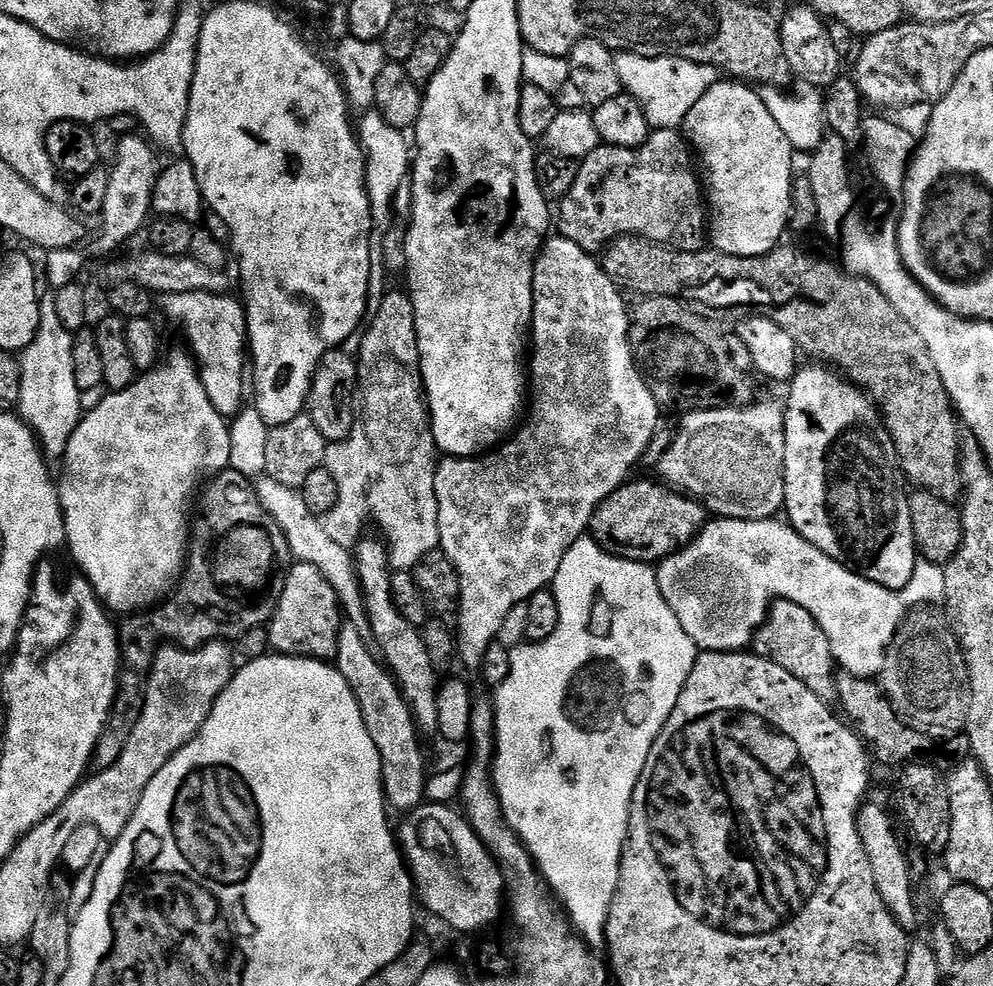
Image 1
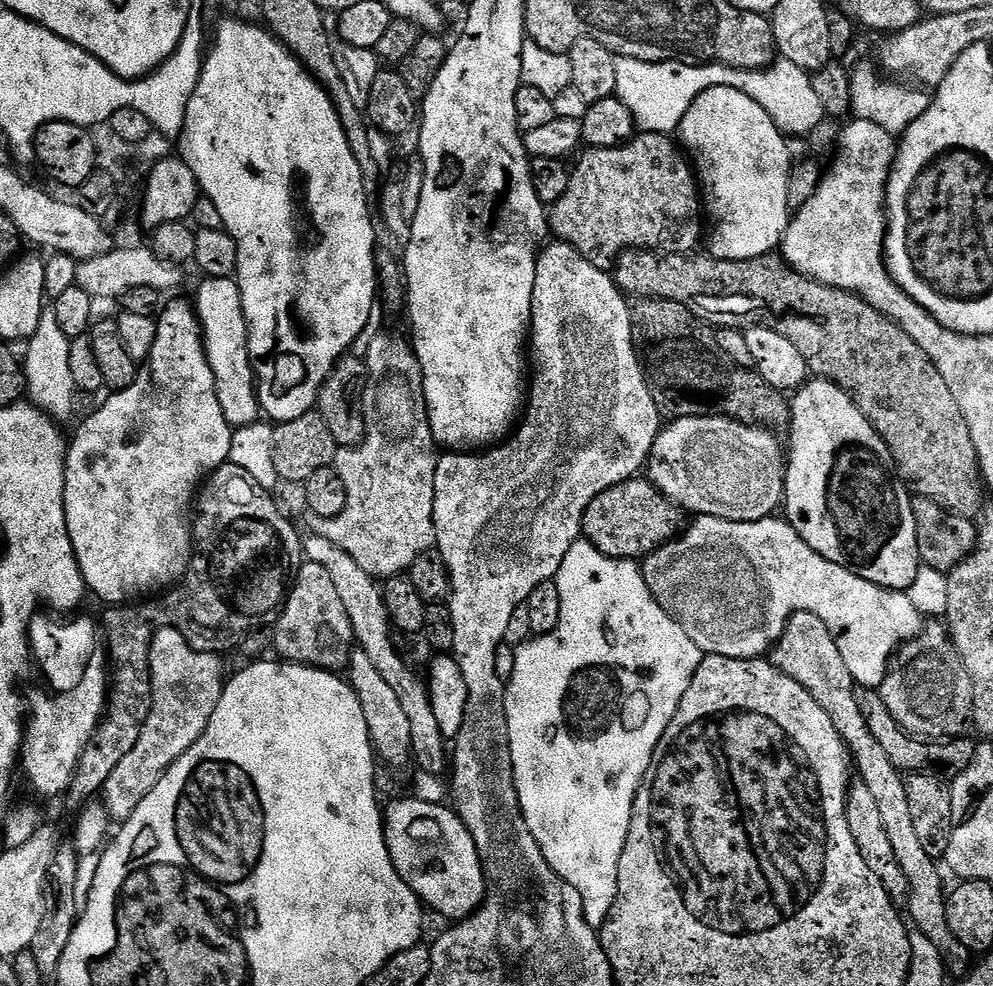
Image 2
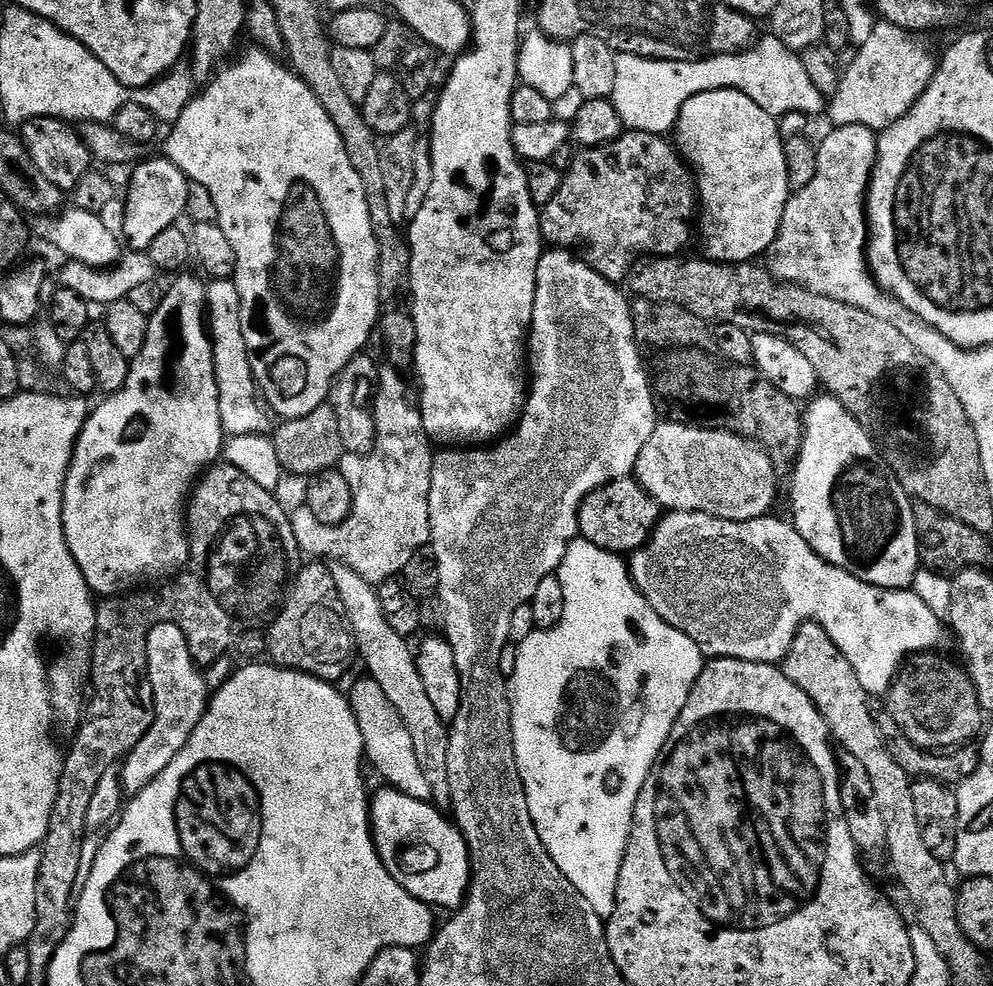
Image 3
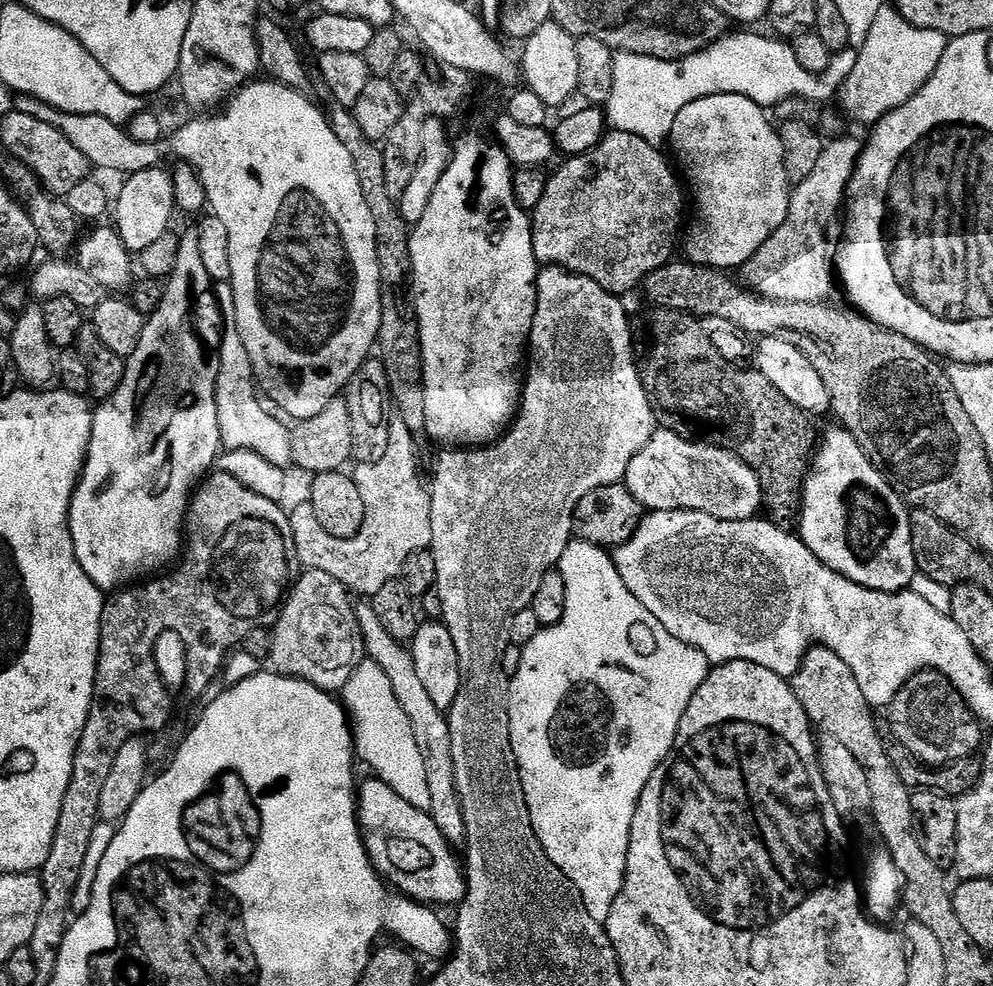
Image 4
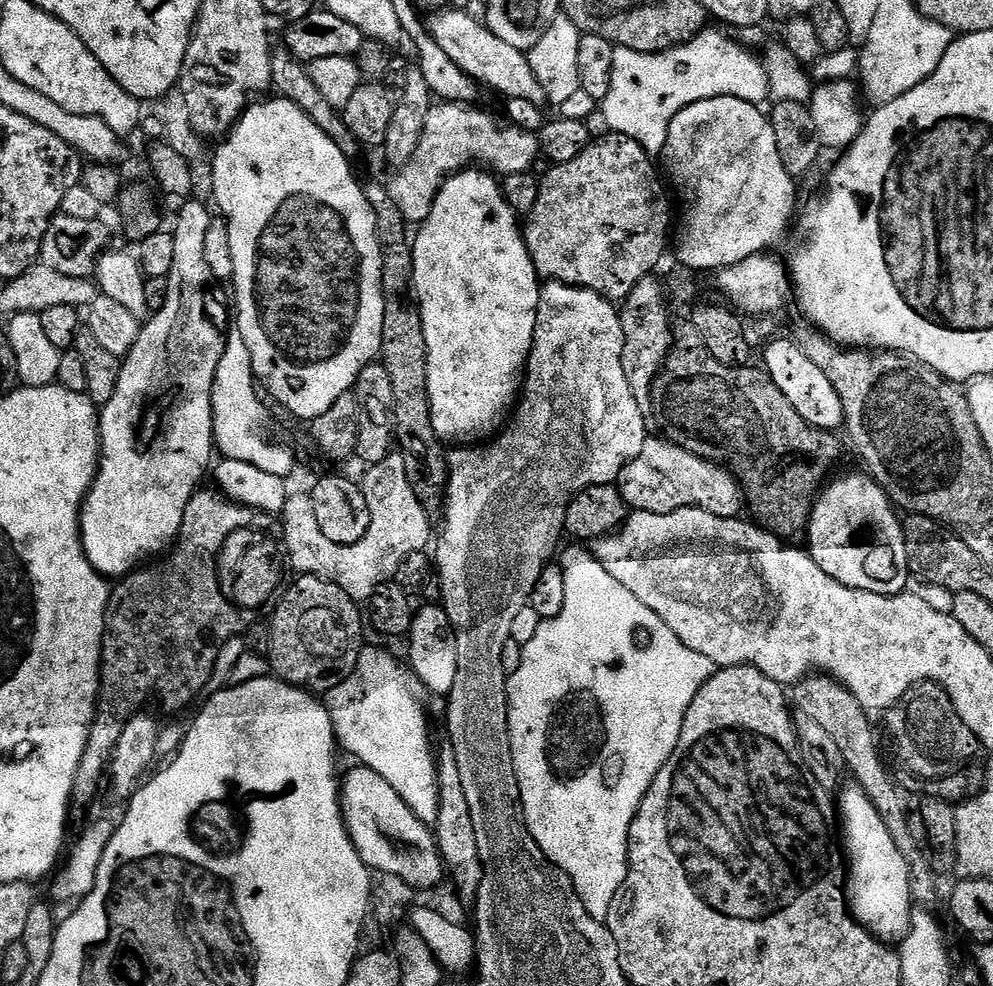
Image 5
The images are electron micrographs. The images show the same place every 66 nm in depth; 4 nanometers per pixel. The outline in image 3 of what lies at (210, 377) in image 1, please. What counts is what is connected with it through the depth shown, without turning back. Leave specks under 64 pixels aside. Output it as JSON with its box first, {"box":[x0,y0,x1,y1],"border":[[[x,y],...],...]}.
{"box":[206,279,269,437],"border":[[[235,279],[213,280],[207,285],[206,324],[212,337],[212,353],[218,382],[218,410],[225,433],[229,437],[259,436],[267,433],[269,413],[258,395],[256,379],[250,370],[246,338],[242,338],[240,299]]]}

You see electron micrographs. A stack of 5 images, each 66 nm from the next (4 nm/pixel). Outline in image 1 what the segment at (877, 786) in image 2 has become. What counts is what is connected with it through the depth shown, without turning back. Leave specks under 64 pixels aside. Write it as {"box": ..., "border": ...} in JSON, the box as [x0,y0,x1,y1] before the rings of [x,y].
{"box":[750,599,838,702],"border":[[[773,599],[768,609],[768,619],[756,629],[750,648],[755,655],[767,656],[769,660],[782,666],[782,670],[794,674],[794,678],[798,678],[798,682],[814,690],[818,698],[826,702],[836,700],[835,677],[838,665],[832,659],[830,642],[818,626],[818,622],[809,612],[802,610],[802,606],[789,600]]]}

